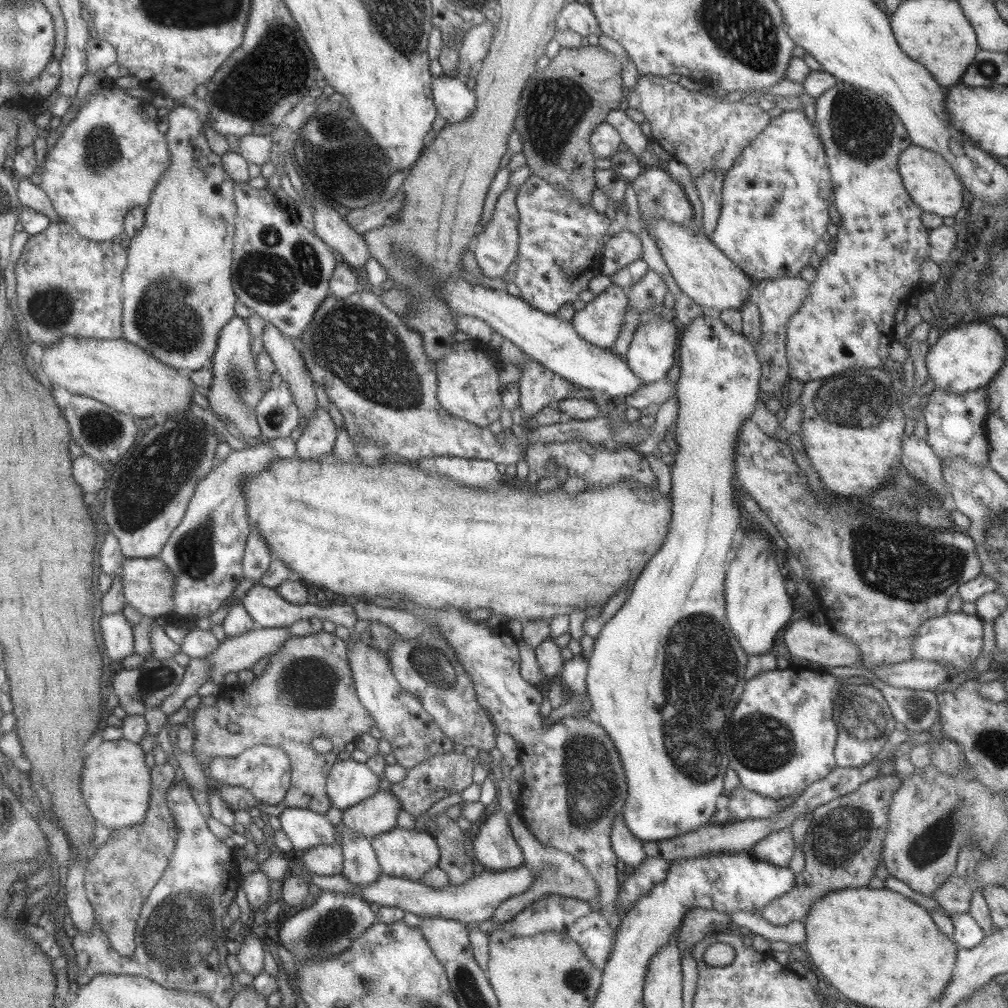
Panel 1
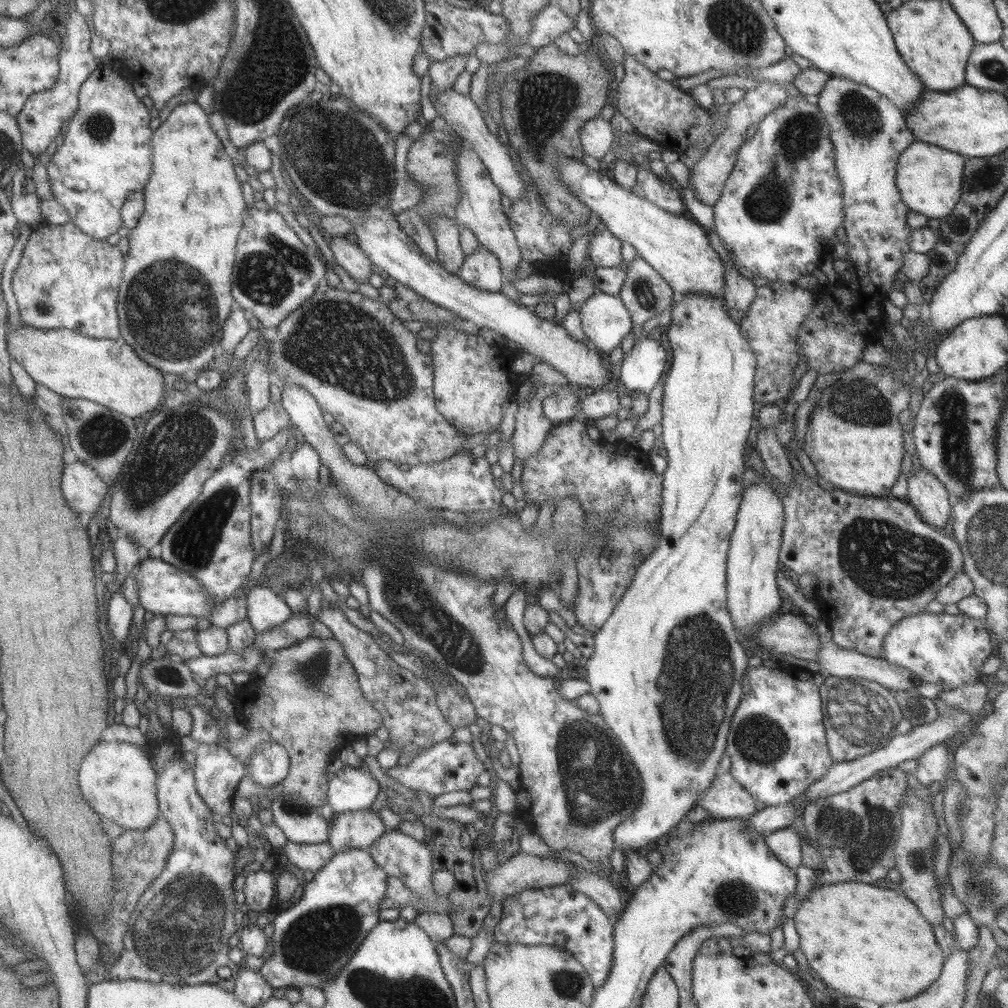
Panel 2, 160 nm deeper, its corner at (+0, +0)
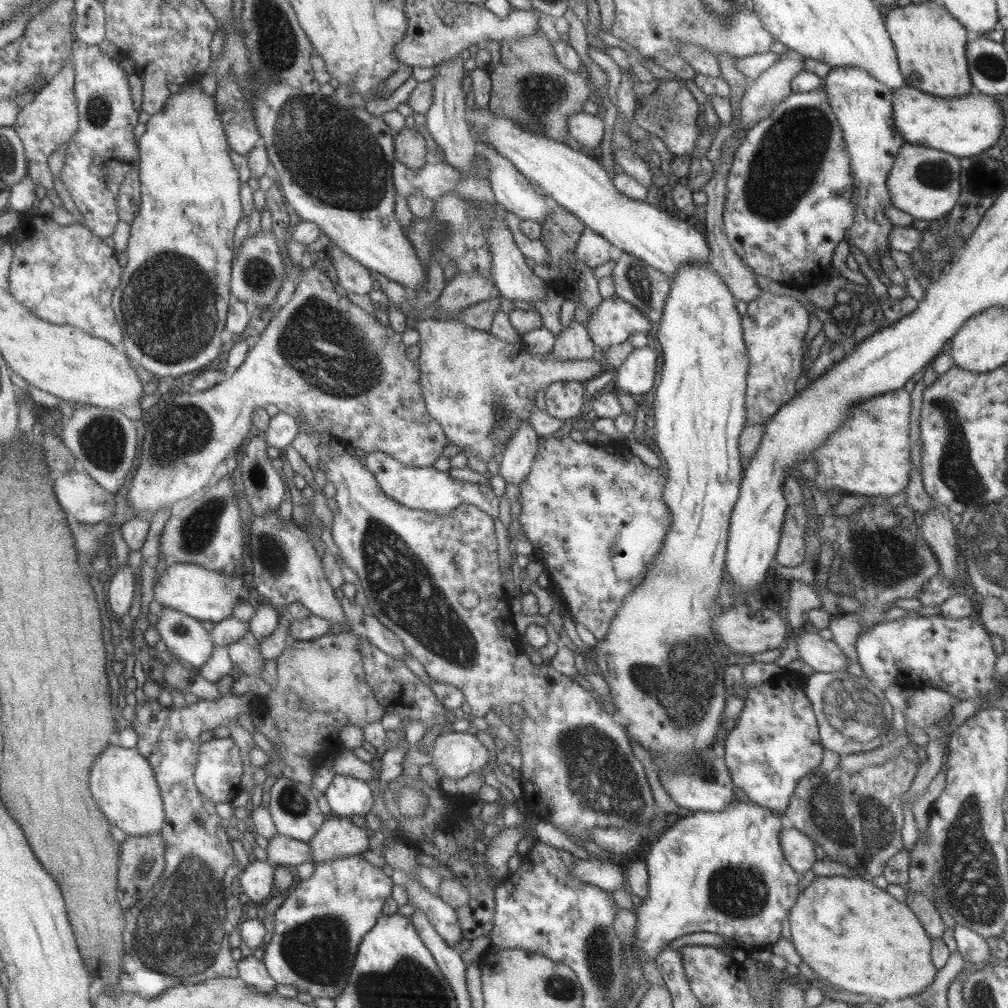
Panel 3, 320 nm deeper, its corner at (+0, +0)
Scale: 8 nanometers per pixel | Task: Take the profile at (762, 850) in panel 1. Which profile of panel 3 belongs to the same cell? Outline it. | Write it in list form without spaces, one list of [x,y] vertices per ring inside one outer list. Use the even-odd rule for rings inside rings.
[[[781,829],[779,846],[782,848],[784,859],[797,874],[811,870],[816,860],[813,845],[814,843],[797,829]]]

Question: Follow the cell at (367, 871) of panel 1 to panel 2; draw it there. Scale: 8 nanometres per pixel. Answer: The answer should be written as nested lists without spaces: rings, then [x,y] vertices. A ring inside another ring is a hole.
[[[350,849],[331,855],[328,861],[306,882],[301,897],[282,912],[273,916],[273,953],[258,968],[259,974],[273,988],[302,986],[321,988],[335,978],[349,962],[365,935],[380,921],[379,903],[385,897],[387,875],[372,859],[369,850]]]

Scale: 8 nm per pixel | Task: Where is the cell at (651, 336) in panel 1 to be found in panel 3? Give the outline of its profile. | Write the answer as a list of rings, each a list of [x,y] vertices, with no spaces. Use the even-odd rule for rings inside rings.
[[[647,346],[632,349],[616,370],[616,383],[627,394],[637,398],[655,384],[657,352]]]

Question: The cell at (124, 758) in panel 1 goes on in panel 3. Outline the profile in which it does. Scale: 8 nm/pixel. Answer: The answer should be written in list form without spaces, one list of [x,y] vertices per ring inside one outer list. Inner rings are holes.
[[[109,744],[91,766],[89,790],[111,826],[117,826],[126,835],[149,836],[163,828],[164,810],[158,784],[149,763],[135,747],[121,748]]]

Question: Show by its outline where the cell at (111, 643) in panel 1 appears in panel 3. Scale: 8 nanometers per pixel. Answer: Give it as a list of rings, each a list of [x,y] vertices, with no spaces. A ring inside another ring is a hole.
[[[129,563],[121,566],[113,574],[107,588],[107,602],[110,610],[121,619],[126,614],[131,606],[131,601],[134,592],[133,572]]]

